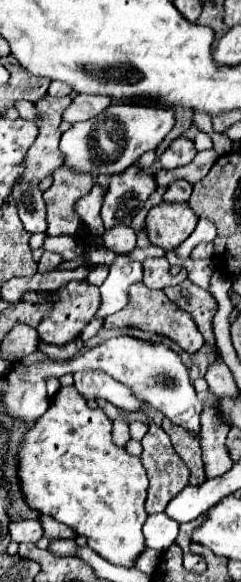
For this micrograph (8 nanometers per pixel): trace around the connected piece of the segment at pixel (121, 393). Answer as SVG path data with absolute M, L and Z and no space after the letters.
M84 370L74 374L74 388L86 398L86 400L98 400L104 398L112 402L116 408L122 408L124 412L142 412L144 402L138 400L130 388L126 388L122 382L114 380L112 376L100 372L100 370Z

